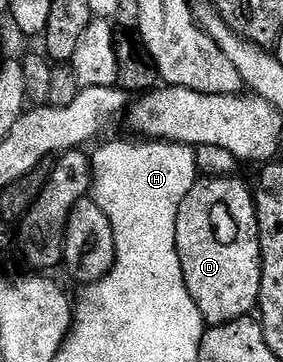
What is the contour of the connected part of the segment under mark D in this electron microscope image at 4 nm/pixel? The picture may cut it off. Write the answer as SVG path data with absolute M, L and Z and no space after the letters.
M239 175L197 179L178 206L178 262L182 262L186 290L208 326L252 316L260 302L262 262L256 197L240 179Z

